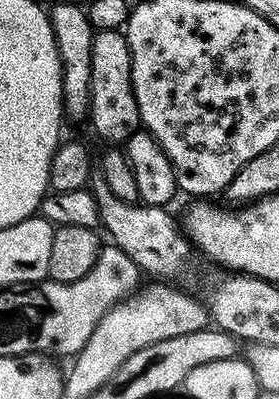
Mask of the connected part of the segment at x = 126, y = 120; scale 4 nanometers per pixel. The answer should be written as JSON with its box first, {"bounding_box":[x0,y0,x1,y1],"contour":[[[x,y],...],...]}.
{"bounding_box":[88,31,142,145],"contour":[[[98,31],[93,36],[91,49],[91,97],[89,98],[88,122],[93,122],[93,131],[109,145],[121,145],[137,131],[142,130],[139,105],[135,101],[135,89],[131,79],[131,53],[121,31]]]}

